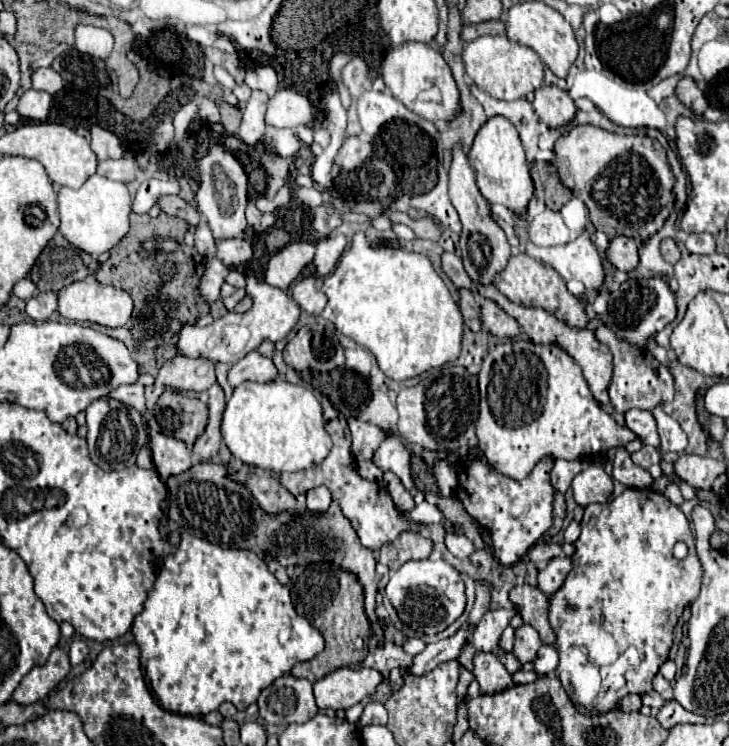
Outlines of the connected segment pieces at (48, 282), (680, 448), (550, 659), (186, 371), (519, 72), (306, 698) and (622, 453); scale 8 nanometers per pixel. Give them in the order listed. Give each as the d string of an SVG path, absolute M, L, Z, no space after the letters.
M56 232L34 264L30 278L40 292L58 292L62 286L84 280L88 274L96 274L98 266L98 260L74 248L60 232Z
M656 406L652 410L656 422L658 422L658 434L660 434L660 450L662 452L684 452L688 438L684 434L684 430L680 428L680 424L668 416L660 406Z
M540 646L538 656L536 656L536 660L532 664L534 664L534 672L538 676L554 672L556 666L558 666L558 652L556 652L556 648L554 646Z
M176 356L160 368L156 382L158 382L158 378L160 378L160 384L170 386L178 392L182 392L182 390L204 392L216 382L214 362L210 362L208 358Z
M480 36L464 44L462 58L466 74L474 80L474 84L498 100L524 98L526 94L540 88L544 82L544 64L540 56L528 46L510 42L506 36Z
M282 676L260 692L258 698L260 716L268 724L288 726L292 722L306 722L316 714L316 702L312 698L312 684L304 678Z
M624 446L616 448L616 456L614 456L614 478L618 482L622 482L628 488L648 488L652 484L652 476L636 466L630 460L630 454L626 452Z

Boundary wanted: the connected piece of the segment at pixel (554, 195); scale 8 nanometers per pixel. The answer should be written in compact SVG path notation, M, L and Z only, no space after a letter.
M534 162L532 168L530 168L530 172L532 172L536 194L542 196L544 204L550 210L560 210L572 198L572 192L560 182L554 164Z

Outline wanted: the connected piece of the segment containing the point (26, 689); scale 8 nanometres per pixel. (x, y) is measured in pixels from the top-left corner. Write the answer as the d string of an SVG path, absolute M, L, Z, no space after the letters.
M54 648L44 666L32 668L24 676L12 700L18 704L34 704L38 700L44 700L48 692L54 690L66 678L68 672L70 672L68 654L62 648Z

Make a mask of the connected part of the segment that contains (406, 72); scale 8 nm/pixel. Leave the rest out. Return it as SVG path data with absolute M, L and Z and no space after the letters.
M406 42L398 48L392 48L382 66L382 78L386 82L386 86L392 90L392 96L396 100L400 100L406 108L410 108L414 114L422 116L424 120L430 122L450 122L456 118L456 114L460 112L460 92L456 88L456 82L452 78L450 66L444 62L442 54L432 50L428 44L420 44L420 42Z

